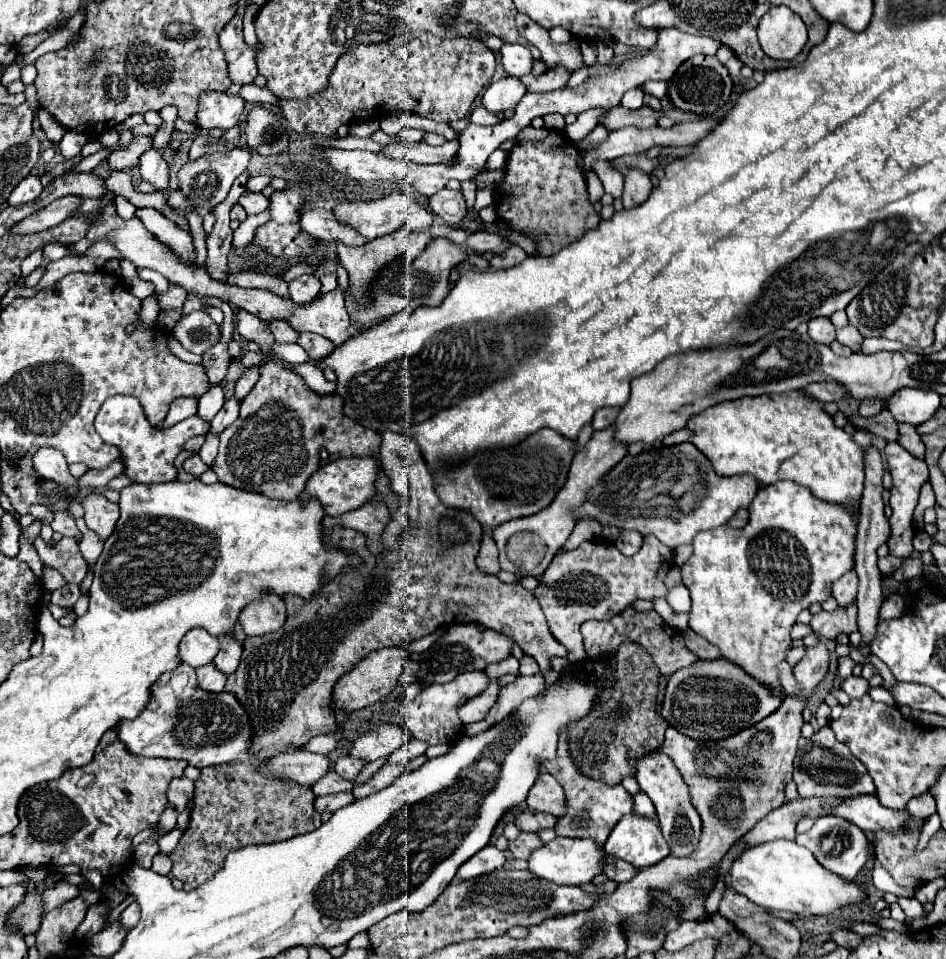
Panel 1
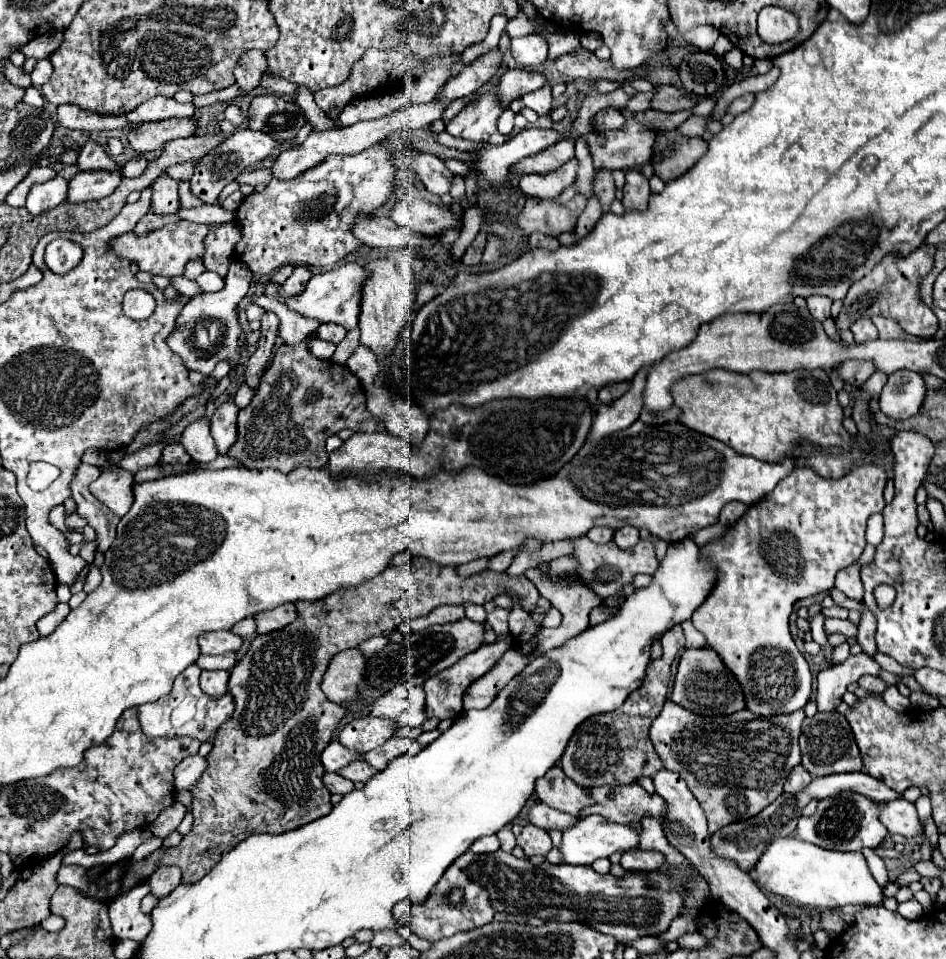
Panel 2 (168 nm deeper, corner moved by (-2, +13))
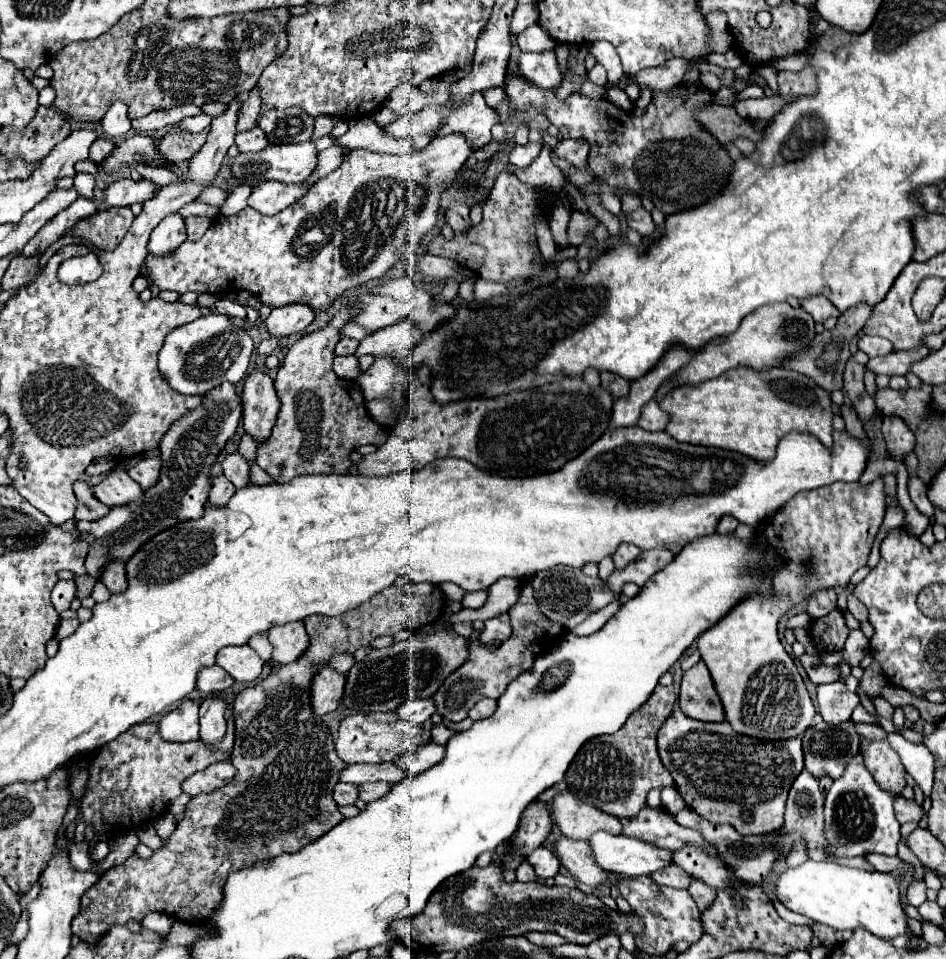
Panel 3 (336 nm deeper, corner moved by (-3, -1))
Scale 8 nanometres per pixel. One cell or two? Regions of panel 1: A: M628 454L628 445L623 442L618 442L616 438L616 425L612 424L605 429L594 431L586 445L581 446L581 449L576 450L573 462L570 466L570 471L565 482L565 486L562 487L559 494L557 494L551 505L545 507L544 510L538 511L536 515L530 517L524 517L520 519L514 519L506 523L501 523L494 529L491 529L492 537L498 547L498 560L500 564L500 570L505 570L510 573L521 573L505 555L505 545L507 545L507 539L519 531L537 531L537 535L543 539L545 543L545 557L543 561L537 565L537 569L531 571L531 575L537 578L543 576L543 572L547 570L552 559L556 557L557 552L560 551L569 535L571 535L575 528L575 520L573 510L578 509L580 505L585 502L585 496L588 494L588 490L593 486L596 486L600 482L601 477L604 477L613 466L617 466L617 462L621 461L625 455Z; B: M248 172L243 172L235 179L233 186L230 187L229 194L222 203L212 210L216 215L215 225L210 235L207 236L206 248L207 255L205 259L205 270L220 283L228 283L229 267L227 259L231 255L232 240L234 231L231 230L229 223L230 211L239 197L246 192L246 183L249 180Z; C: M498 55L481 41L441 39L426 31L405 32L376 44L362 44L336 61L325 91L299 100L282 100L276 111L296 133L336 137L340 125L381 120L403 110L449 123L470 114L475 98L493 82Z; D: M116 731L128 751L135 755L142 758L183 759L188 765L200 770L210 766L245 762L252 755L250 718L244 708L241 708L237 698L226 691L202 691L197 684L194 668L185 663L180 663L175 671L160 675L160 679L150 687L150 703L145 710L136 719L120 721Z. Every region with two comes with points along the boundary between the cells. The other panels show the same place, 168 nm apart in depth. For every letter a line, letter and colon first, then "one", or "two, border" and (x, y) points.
A: one
B: one
C: one
D: one

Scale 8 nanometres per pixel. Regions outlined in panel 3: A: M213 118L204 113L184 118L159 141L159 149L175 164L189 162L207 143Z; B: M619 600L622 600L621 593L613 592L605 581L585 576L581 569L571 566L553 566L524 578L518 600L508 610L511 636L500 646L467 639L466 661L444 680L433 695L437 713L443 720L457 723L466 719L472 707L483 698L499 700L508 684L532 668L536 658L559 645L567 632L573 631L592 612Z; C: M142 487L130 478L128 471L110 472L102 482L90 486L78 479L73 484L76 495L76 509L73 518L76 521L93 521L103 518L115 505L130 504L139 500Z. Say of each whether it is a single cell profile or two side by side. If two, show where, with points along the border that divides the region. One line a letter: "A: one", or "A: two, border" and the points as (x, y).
A: two, border (175, 127), (182, 127), (194, 133), (204, 127), (208, 128)
B: two, border (531, 577), (532, 595), (537, 603), (537, 607), (548, 618), (560, 623), (568, 631)
C: two, border (92, 486), (93, 494), (110, 507)

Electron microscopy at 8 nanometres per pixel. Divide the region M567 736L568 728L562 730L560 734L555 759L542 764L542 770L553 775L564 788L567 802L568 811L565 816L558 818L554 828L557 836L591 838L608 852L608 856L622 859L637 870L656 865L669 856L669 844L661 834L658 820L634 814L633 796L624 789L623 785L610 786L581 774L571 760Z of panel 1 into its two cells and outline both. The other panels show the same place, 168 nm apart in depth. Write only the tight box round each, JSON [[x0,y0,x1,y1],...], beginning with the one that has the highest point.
[[542,728,634,847],[603,814,670,870]]

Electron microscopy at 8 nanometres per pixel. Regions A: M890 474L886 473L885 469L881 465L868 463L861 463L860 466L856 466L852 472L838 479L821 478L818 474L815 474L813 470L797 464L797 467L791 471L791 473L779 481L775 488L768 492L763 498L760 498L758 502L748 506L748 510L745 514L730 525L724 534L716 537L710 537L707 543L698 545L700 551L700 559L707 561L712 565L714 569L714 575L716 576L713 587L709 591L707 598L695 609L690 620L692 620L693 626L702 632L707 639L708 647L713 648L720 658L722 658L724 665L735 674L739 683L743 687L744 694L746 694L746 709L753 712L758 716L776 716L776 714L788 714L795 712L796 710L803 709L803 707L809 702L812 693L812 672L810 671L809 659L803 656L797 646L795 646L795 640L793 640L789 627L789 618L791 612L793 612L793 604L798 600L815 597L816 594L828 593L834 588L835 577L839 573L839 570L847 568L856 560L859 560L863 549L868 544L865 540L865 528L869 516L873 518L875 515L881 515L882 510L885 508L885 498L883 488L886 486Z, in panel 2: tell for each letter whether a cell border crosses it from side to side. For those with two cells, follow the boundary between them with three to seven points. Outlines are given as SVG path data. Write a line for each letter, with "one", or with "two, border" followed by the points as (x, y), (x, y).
A: one

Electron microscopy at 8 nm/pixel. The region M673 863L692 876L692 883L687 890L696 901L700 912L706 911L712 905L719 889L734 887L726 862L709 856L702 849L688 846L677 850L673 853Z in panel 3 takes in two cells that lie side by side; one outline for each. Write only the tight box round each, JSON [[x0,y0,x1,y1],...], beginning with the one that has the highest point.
[[673,846,734,891],[687,879,717,912]]

